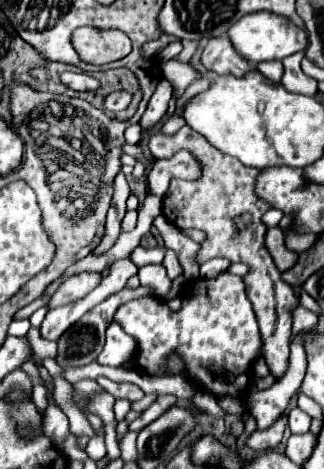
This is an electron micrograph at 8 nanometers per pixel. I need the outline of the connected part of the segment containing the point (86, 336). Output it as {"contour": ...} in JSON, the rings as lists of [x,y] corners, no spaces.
{"contour":[[[140,286],[140,288],[134,288],[134,290],[132,288],[124,288],[118,294],[110,296],[108,300],[104,300],[102,304],[94,306],[90,312],[86,312],[74,326],[70,326],[70,330],[66,330],[66,334],[62,334],[62,338],[58,338],[56,362],[62,368],[86,366],[86,364],[94,362],[98,358],[98,354],[102,352],[104,342],[106,342],[106,328],[114,320],[114,310],[118,310],[118,306],[122,306],[122,302],[130,302],[130,300],[142,298],[142,296],[154,296],[154,290],[150,286]]]}

